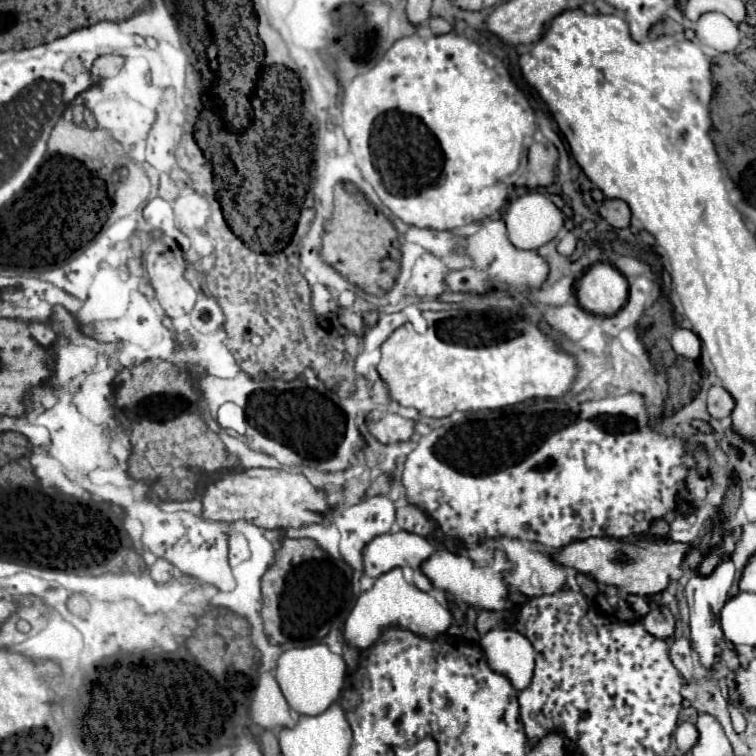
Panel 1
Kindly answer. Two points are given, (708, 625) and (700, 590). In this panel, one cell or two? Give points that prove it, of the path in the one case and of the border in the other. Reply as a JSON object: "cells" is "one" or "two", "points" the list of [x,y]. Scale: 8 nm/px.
{"cells":"one","points":[[701,609]]}

